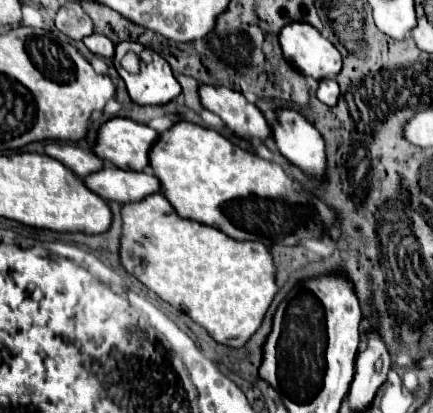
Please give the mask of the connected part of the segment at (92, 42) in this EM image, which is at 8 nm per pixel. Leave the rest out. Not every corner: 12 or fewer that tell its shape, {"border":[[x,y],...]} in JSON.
{"border":[[102,34],[82,42],[98,56],[112,58],[114,44]]}

